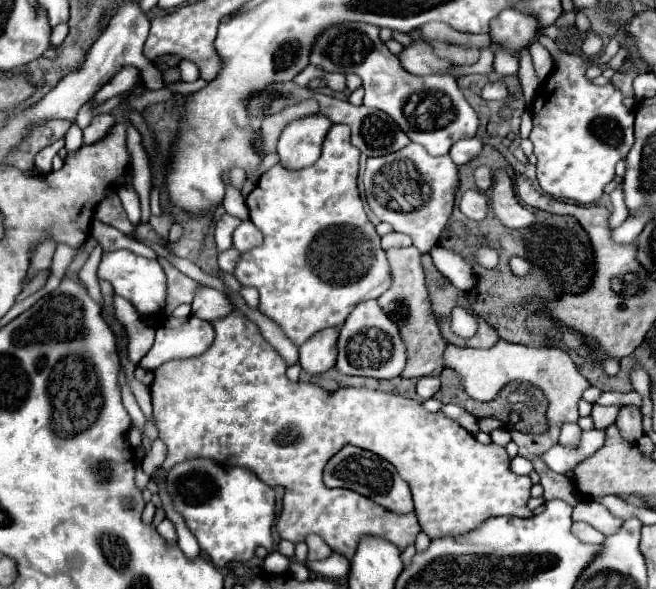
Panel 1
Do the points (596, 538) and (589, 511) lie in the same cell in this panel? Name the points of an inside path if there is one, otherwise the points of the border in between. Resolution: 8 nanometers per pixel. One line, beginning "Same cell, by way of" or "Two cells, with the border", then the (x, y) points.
Two cells, with the border (572, 523), (589, 523), (591, 526), (594, 526), (597, 530), (600, 530), (604, 535)

